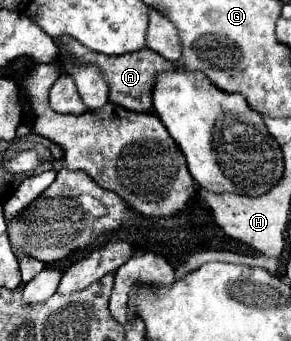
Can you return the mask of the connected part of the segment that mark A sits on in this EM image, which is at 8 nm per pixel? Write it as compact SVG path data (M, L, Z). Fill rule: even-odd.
M63 36L61 48L65 48L71 56L75 56L81 62L99 64L101 66L101 72L107 78L109 88L111 88L109 100L115 102L115 104L119 104L119 106L123 106L123 108L127 108L127 110L131 110L131 112L153 112L151 94L153 94L155 78L157 78L159 72L169 72L169 70L175 68L173 62L161 58L159 54L151 52L149 48L143 48L143 50L137 50L137 52L129 52L129 54L121 54L121 56L107 56L107 54L99 54L99 52L89 50L87 46L79 44L71 36Z

